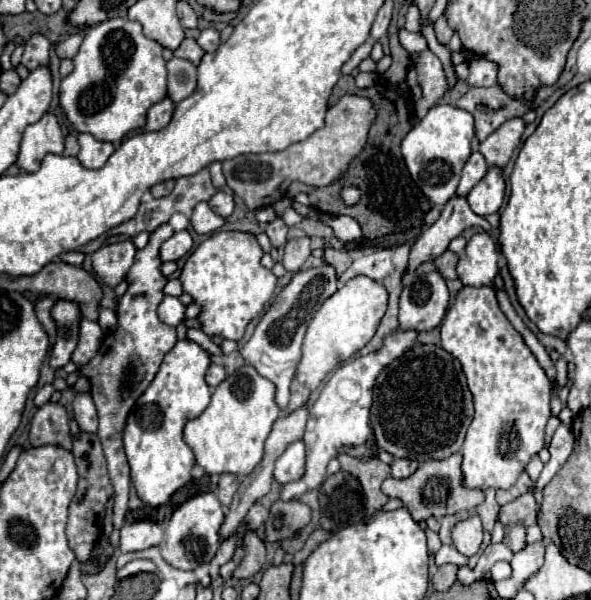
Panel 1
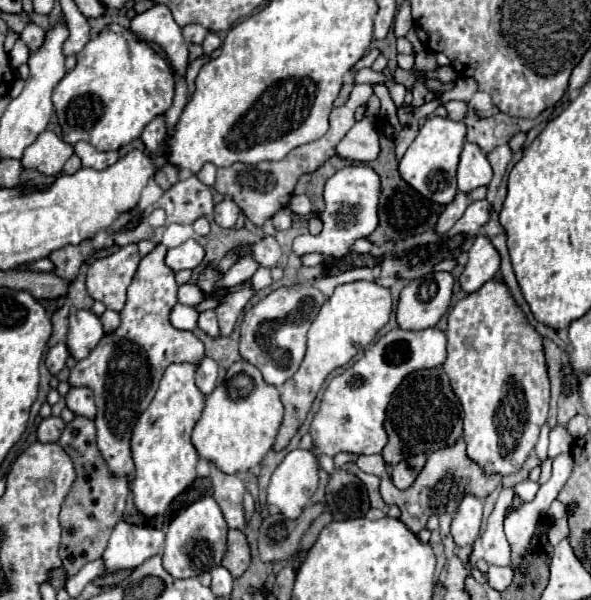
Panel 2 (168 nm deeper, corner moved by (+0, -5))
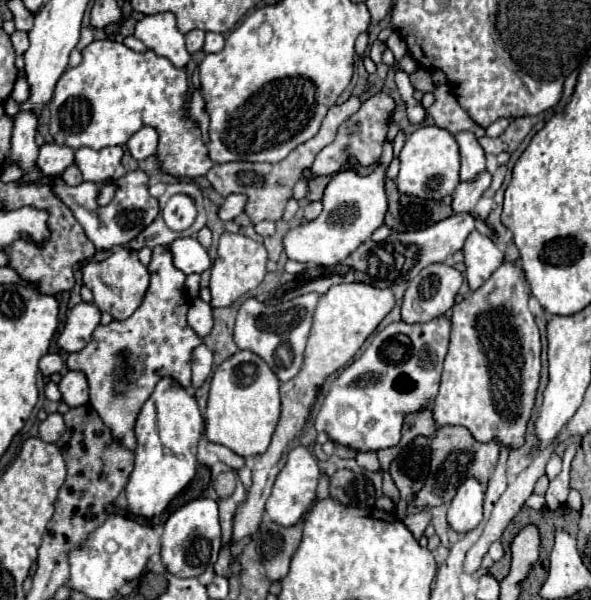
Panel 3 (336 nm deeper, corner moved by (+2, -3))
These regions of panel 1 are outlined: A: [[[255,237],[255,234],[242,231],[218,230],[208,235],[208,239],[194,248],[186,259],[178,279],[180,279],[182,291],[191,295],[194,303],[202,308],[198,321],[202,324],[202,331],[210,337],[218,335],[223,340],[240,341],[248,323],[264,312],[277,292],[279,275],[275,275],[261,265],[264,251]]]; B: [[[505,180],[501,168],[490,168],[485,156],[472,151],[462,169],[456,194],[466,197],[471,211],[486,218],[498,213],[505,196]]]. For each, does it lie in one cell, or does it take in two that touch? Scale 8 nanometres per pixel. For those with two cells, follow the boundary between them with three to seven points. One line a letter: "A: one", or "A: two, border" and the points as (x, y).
A: one
B: two, border (489, 167), (484, 177), (466, 196)

